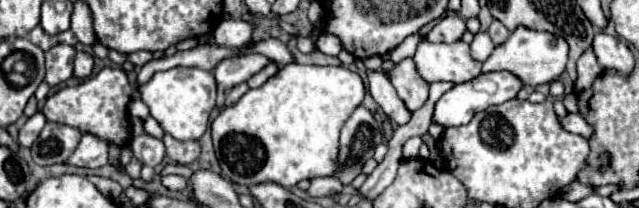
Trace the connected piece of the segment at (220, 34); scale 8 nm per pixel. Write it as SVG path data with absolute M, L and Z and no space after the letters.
M222 19L214 29L214 39L222 47L242 47L252 41L254 25L244 19Z

